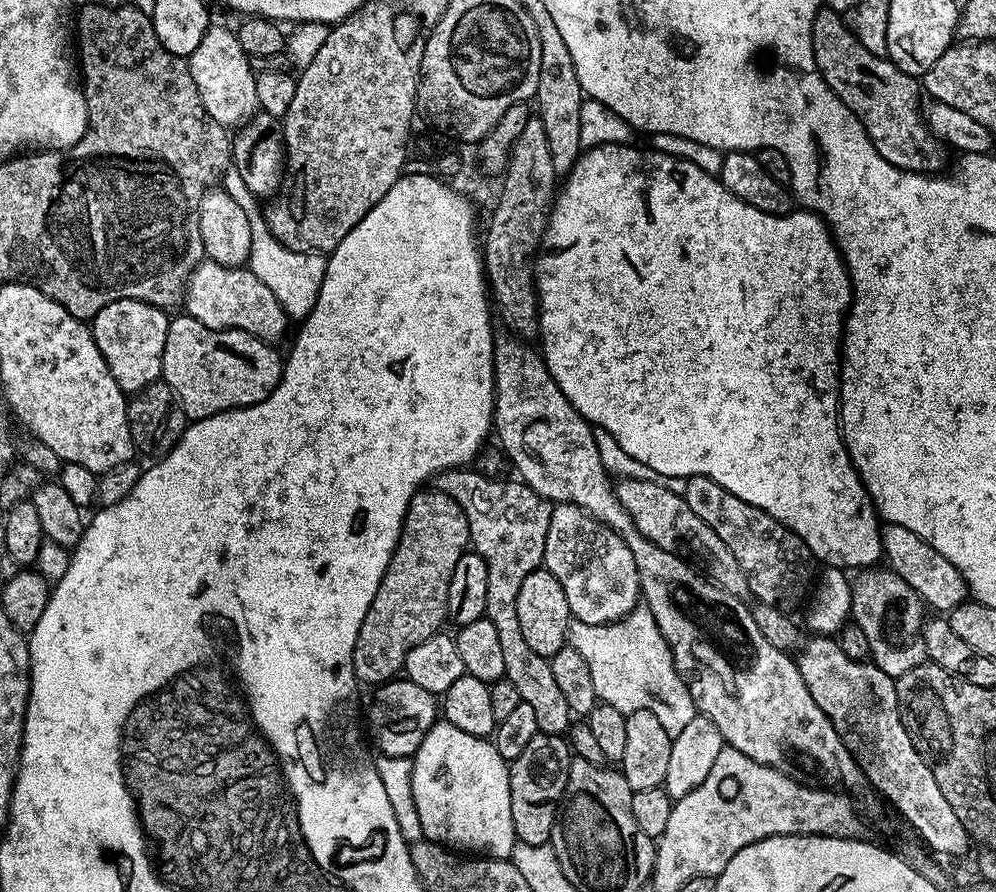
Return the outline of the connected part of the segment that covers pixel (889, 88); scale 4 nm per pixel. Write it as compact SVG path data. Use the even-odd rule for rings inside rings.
M819 9L812 23L811 46L814 47L815 64L819 68L820 76L827 85L834 90L836 96L850 110L866 130L870 142L874 142L874 150L886 158L894 166L904 172L923 172L936 174L944 164L945 145L933 136L928 125L923 121L919 96L922 88L919 81L897 67L889 58L871 54L866 50L854 34L845 26L843 17L832 9Z

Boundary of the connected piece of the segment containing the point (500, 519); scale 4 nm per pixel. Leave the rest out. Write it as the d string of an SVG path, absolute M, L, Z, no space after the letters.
M468 466L448 468L434 478L437 492L450 494L468 519L471 547L486 562L488 575L487 619L494 622L498 639L502 641L502 654L506 657L504 675L518 689L520 703L531 706L541 732L564 736L574 723L570 702L562 698L562 689L554 678L549 657L534 654L522 634L518 623L516 599L528 575L541 567L546 550L546 530L550 530L553 505L530 487L507 488L500 480L491 480L480 472L471 472Z

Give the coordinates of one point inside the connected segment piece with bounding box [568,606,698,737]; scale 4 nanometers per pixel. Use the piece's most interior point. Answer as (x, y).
(631, 664)

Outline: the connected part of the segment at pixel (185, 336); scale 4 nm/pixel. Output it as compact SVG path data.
M173 315L168 321L162 380L169 384L189 421L201 420L231 408L249 408L265 400L282 375L282 356L267 340L233 328L207 328L193 316Z

